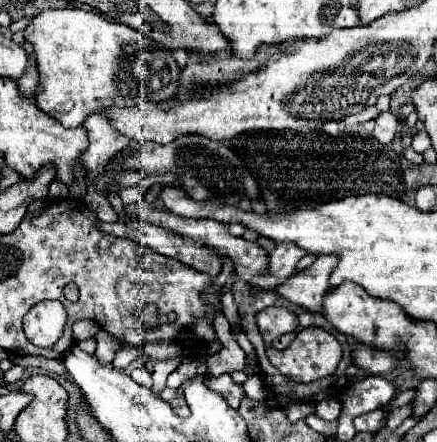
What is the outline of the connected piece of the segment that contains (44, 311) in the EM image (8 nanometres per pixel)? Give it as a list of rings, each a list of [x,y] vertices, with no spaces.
[[[40,302],[24,316],[26,338],[40,348],[52,348],[64,332],[66,310],[60,302]]]

